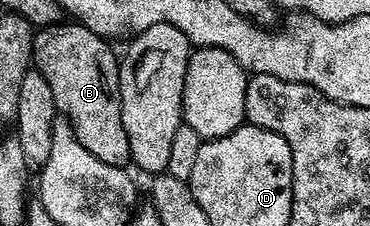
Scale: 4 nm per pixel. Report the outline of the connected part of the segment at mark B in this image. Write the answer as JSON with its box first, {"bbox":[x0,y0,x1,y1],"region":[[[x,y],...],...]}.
{"bbox":[33,20,130,167],"region":[[[62,20],[53,26],[43,26],[34,35],[33,65],[48,80],[48,88],[52,88],[52,96],[56,100],[59,115],[70,122],[74,138],[96,160],[104,160],[104,164],[125,167],[130,162],[128,135],[124,133],[124,120],[120,120],[120,80],[118,79],[119,55],[109,41],[102,35],[92,32],[73,20]]]}

